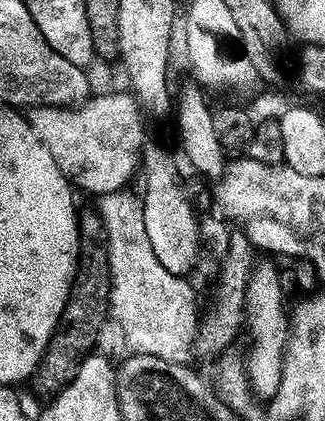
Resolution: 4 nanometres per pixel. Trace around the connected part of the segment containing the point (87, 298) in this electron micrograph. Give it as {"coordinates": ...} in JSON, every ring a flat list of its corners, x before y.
{"coordinates":[[81,211,78,219,80,221,80,253,76,259,76,273,72,279,72,289,66,298,66,306,60,315,60,323,56,326,56,331,52,333,52,340,48,343,48,350,40,360,40,365,34,373,36,388,40,392,55,394,63,390,74,378,78,370,80,361,85,355,93,351,96,339,100,336,100,327,110,316,110,305,108,302,108,289,112,287,110,282,110,270,108,269,108,240,104,236,104,223,100,217,99,211,92,212]]}

